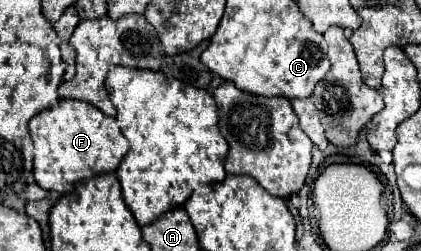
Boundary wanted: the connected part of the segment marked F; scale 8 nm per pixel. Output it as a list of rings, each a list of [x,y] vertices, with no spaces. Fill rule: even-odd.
[[[60,100],[54,108],[36,114],[30,120],[30,136],[36,146],[34,178],[38,186],[62,196],[70,194],[80,180],[114,172],[130,148],[114,118],[80,100]]]

